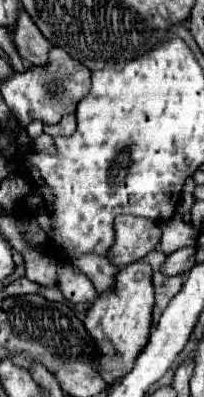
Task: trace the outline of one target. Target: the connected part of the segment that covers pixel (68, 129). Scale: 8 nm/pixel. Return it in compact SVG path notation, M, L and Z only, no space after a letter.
M66 115L60 123L56 123L56 125L52 125L52 127L44 127L44 133L48 133L48 135L52 135L52 137L68 137L68 135L72 135L76 131L76 117L74 115Z

